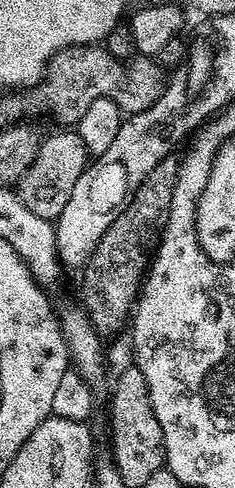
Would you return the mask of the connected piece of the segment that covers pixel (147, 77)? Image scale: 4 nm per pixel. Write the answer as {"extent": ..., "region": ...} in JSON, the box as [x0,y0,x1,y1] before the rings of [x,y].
{"extent":[16,44,166,127],"region":[[[103,44],[75,45],[69,49],[63,49],[48,60],[48,68],[44,70],[44,76],[40,78],[40,82],[33,85],[31,89],[21,92],[17,96],[20,98],[17,99],[16,105],[28,113],[53,113],[64,127],[75,126],[82,119],[82,115],[86,115],[86,107],[90,107],[94,99],[103,97],[114,99],[114,103],[118,103],[120,112],[125,115],[141,113],[164,93],[166,73],[164,77],[160,69],[164,70],[161,62],[148,55],[136,55],[131,60],[120,61]]]}

